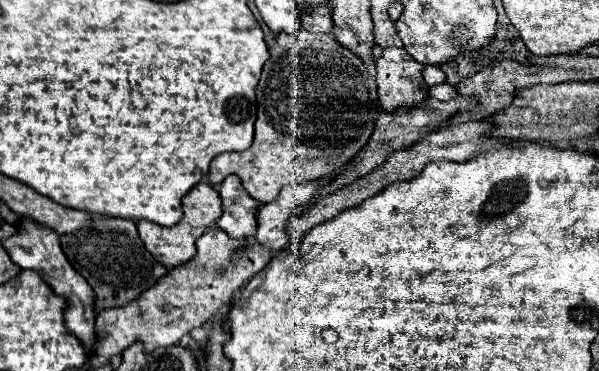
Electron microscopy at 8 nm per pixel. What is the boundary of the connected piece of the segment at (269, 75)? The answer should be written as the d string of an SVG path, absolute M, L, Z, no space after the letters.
M300 30L298 34L278 34L276 46L270 48L270 60L262 68L256 100L258 120L252 146L244 152L226 152L216 156L210 164L208 184L218 186L226 176L236 174L244 190L260 204L266 204L272 202L284 186L320 180L340 172L352 160L352 156L366 146L374 130L372 120L376 116L374 104L378 100L378 92L366 64L350 50L334 42L332 34L312 34Z

